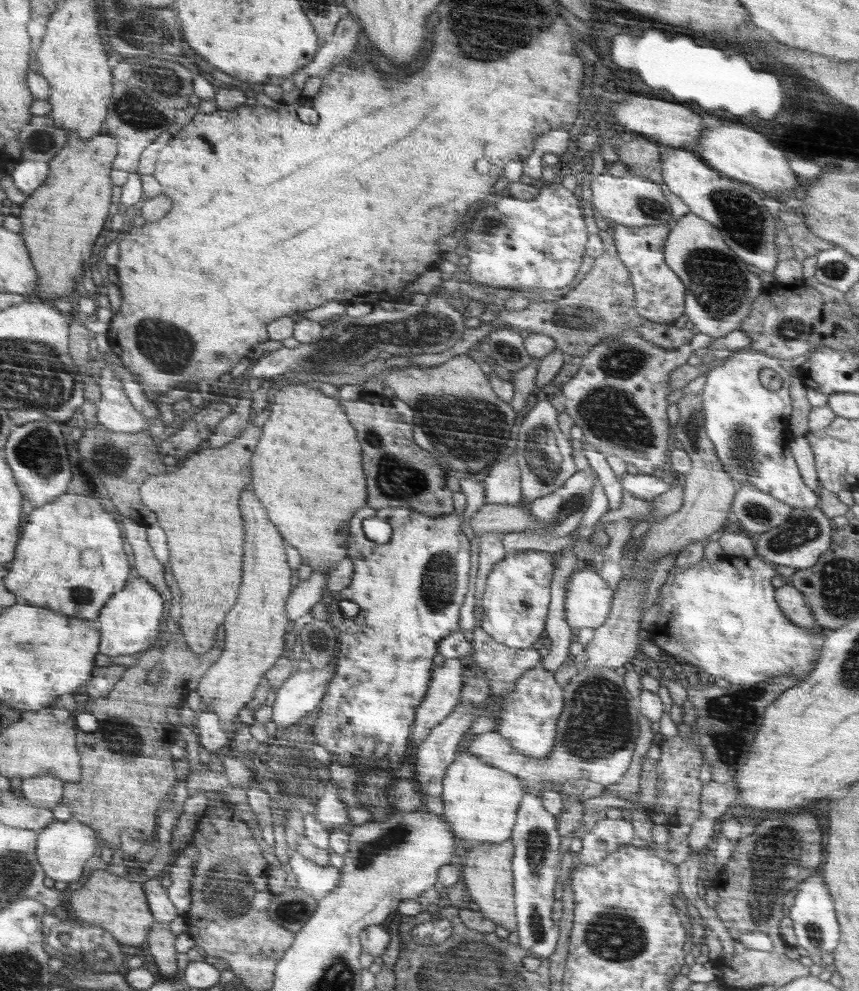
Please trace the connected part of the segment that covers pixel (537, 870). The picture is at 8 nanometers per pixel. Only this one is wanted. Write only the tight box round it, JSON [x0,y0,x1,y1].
[511,793,564,960]

